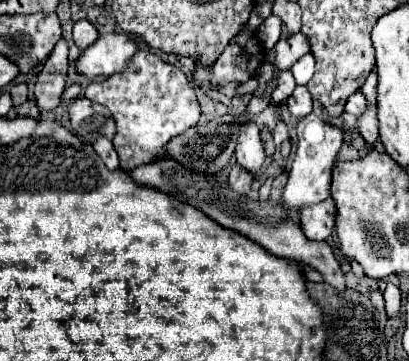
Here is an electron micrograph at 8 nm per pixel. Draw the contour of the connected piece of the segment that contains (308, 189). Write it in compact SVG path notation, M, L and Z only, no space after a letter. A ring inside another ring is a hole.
M311 113L299 121L297 137L299 137L297 153L295 153L295 159L289 169L289 181L283 189L283 205L287 211L293 211L293 213L299 213L307 205L321 203L323 199L327 199L331 195L329 193L331 171L337 161L337 153L345 143L345 129L331 125L331 123L323 121L321 117L317 117L315 113Z

